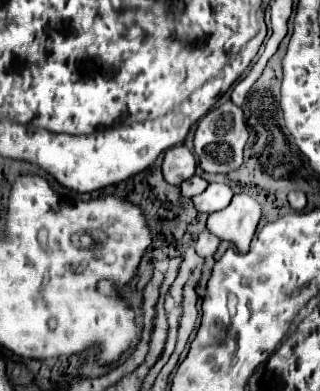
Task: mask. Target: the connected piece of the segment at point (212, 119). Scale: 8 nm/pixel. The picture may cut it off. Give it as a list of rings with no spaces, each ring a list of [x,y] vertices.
[[[226,101],[198,121],[194,135],[194,155],[198,159],[198,165],[206,173],[230,173],[242,165],[242,151],[246,141],[248,129],[244,123],[242,109],[236,107],[232,101]]]

